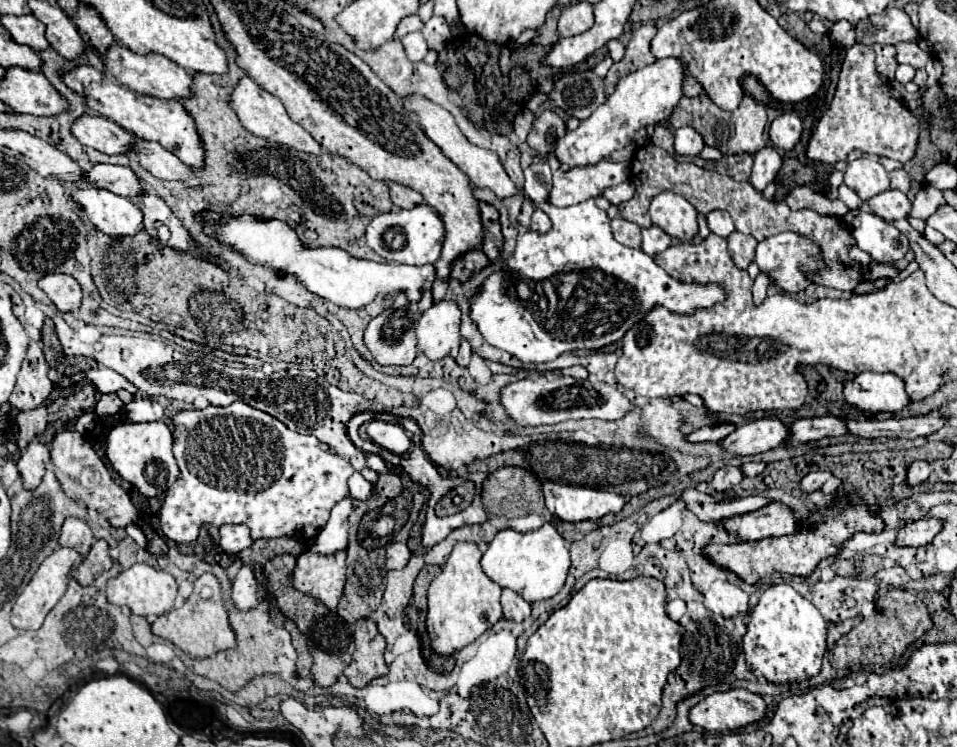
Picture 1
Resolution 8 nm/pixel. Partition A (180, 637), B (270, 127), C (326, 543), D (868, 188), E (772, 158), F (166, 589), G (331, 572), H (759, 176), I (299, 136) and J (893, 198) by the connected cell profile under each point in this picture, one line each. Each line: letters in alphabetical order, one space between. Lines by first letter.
A
B I
C
D
E H
F
G
J

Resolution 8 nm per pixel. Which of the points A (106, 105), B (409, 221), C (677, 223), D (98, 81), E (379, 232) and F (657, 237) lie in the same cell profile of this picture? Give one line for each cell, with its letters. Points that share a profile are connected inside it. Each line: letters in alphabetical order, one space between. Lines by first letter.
A D
B E
C
F

